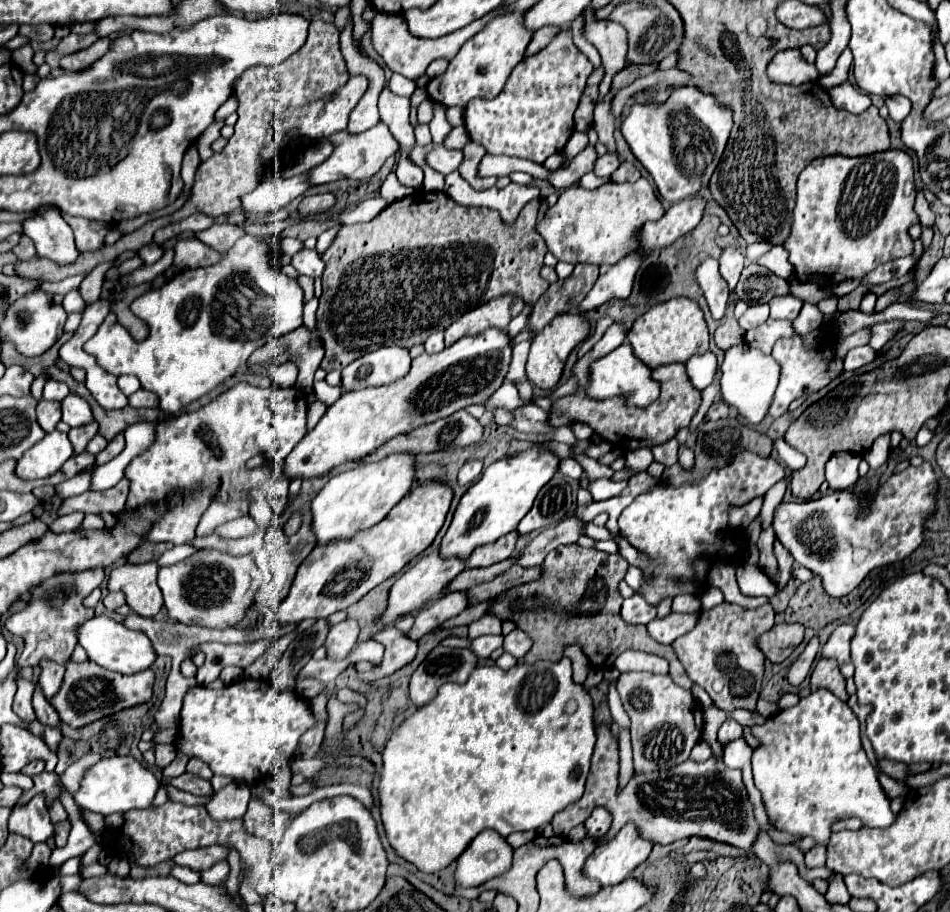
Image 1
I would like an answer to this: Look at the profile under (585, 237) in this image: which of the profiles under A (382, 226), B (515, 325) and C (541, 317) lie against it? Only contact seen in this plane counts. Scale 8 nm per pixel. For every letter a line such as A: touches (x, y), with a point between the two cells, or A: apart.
A: touches (540, 236)
B: apart
C: touches (587, 263)

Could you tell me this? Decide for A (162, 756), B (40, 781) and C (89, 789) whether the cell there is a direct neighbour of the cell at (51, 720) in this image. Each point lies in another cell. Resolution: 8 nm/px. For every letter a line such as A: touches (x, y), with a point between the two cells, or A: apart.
A: apart
B: apart
C: apart

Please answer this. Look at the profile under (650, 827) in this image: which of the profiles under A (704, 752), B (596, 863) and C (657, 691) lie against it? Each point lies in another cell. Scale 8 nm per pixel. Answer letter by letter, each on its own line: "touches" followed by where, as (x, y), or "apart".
A: touches (700, 761)
B: touches (639, 832)
C: touches (662, 769)

